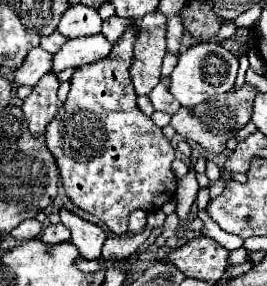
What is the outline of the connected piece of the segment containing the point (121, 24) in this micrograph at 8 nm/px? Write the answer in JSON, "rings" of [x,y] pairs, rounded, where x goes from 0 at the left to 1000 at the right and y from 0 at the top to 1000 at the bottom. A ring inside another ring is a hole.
{"rings":[[[423,56],[423,63],[408,63],[408,70],[386,77],[386,126],[393,126],[416,154],[431,154],[431,140],[446,140],[446,126],[461,126],[483,91],[506,91],[506,77],[498,77],[498,70],[476,70],[476,63]]]}

